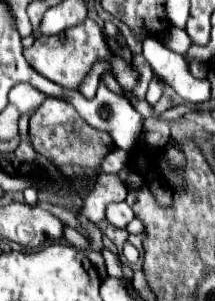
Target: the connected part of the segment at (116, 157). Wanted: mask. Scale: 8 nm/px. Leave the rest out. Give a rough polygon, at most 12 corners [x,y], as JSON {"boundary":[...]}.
{"boundary":[[114,147],[101,163],[105,173],[118,174],[128,153]]}

